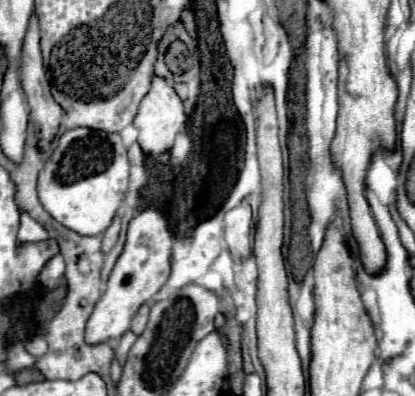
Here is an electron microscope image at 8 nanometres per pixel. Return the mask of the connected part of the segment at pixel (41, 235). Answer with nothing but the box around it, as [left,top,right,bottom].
[18,210,50,248]

